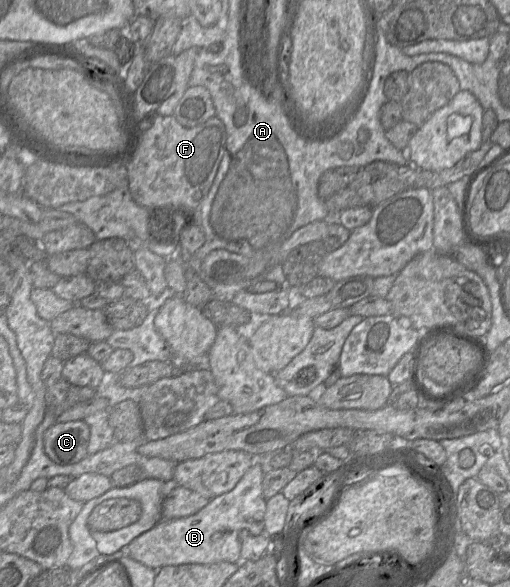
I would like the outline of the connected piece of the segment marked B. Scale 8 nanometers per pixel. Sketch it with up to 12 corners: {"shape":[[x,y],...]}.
{"shape":[[263,466],[193,515],[128,544],[155,570],[240,563],[239,532],[265,533]]}

